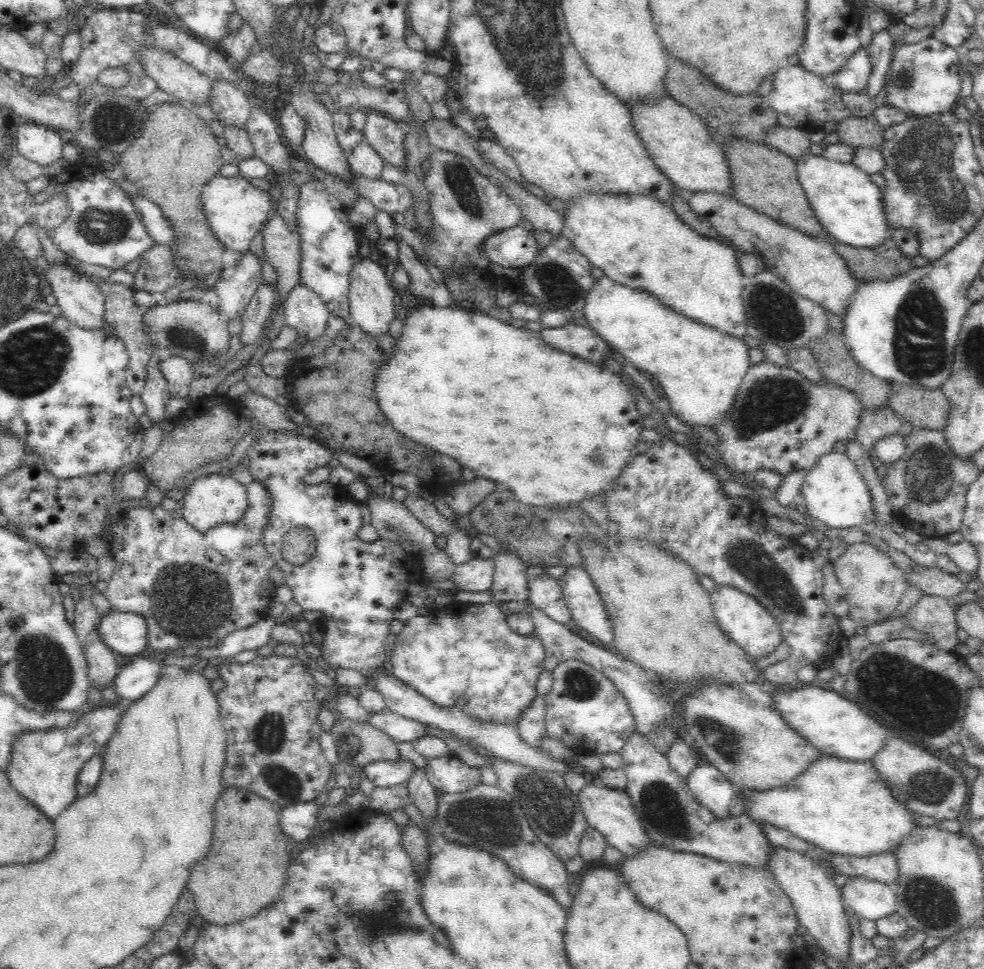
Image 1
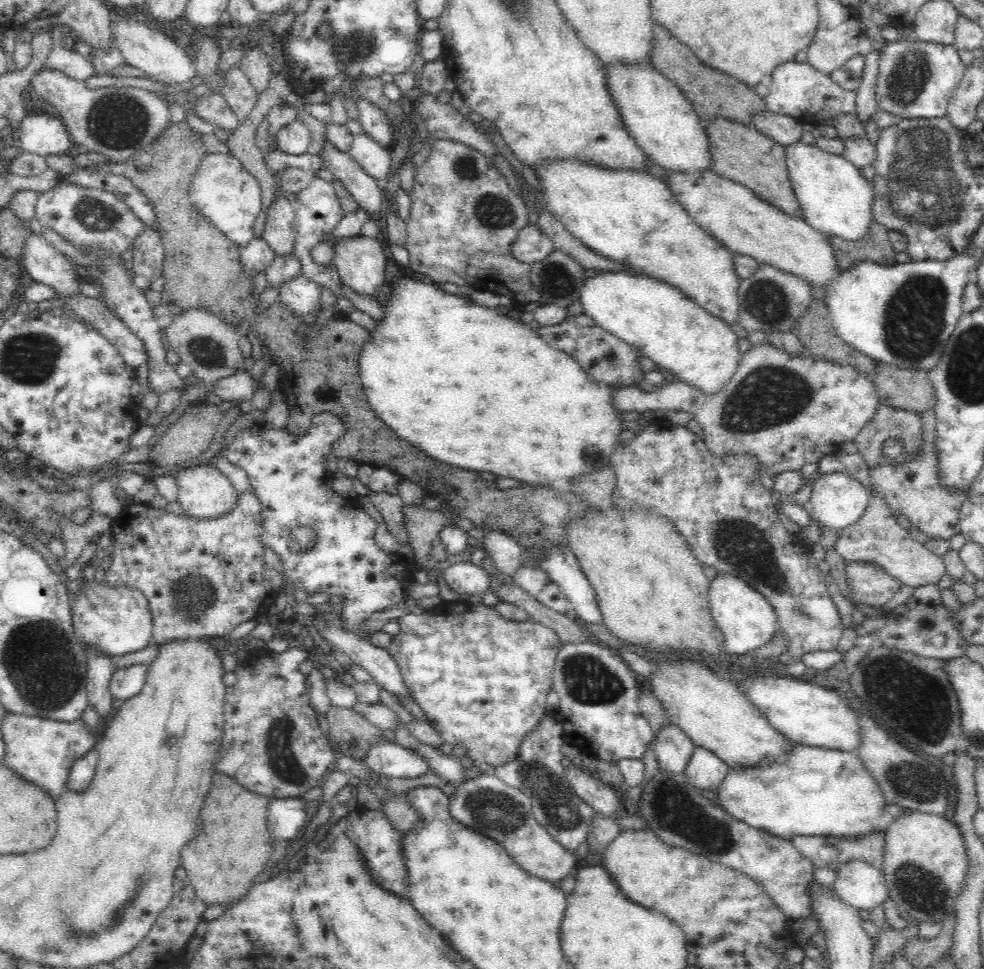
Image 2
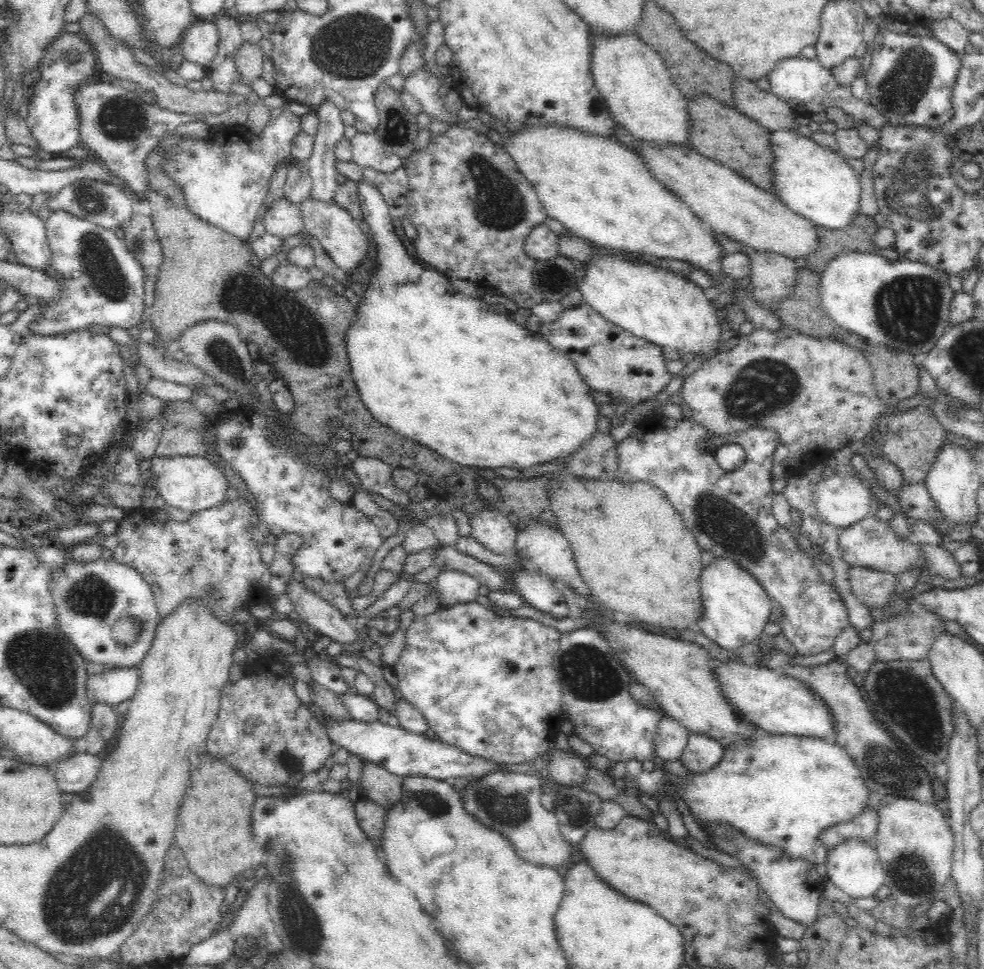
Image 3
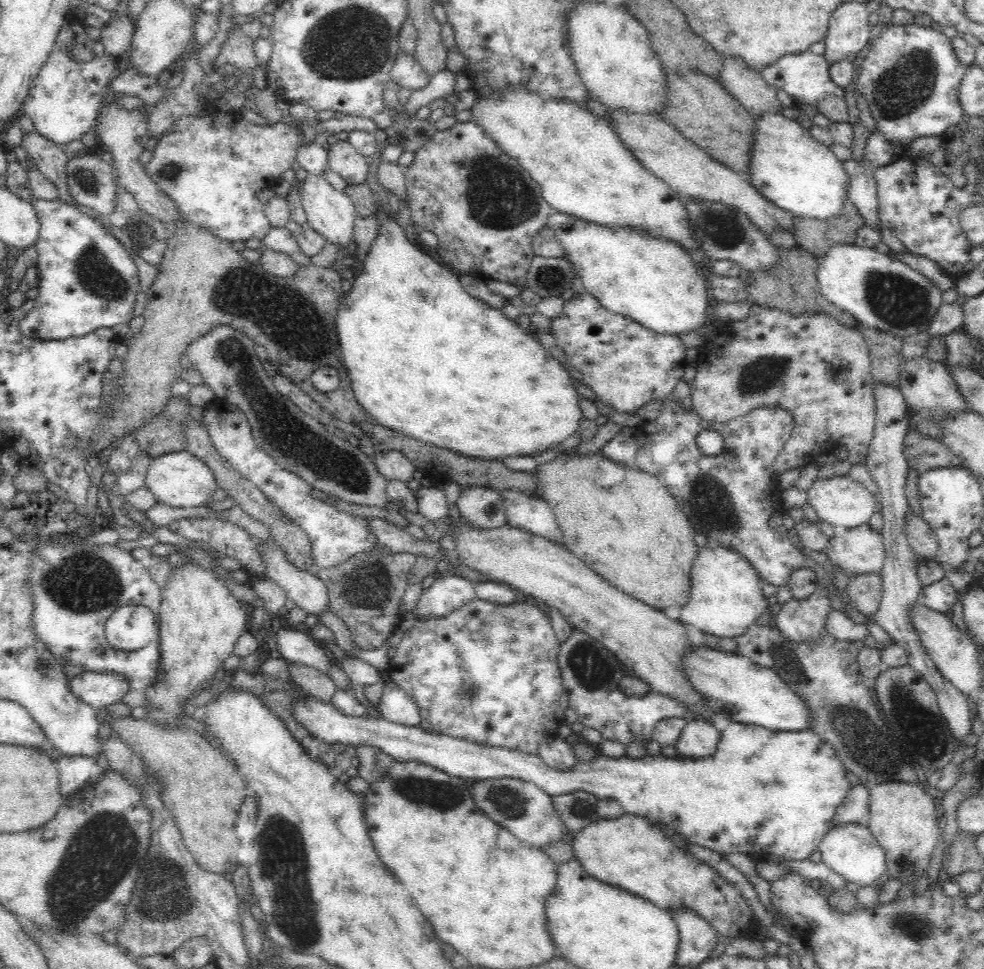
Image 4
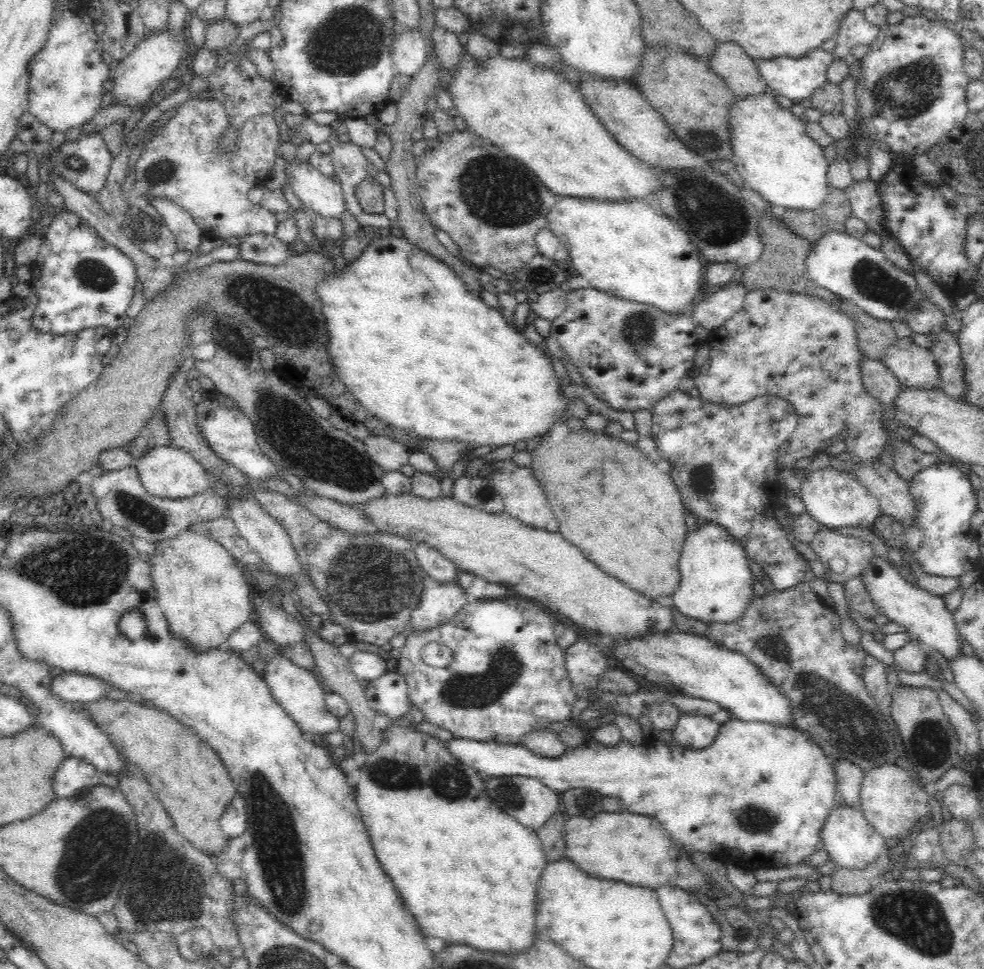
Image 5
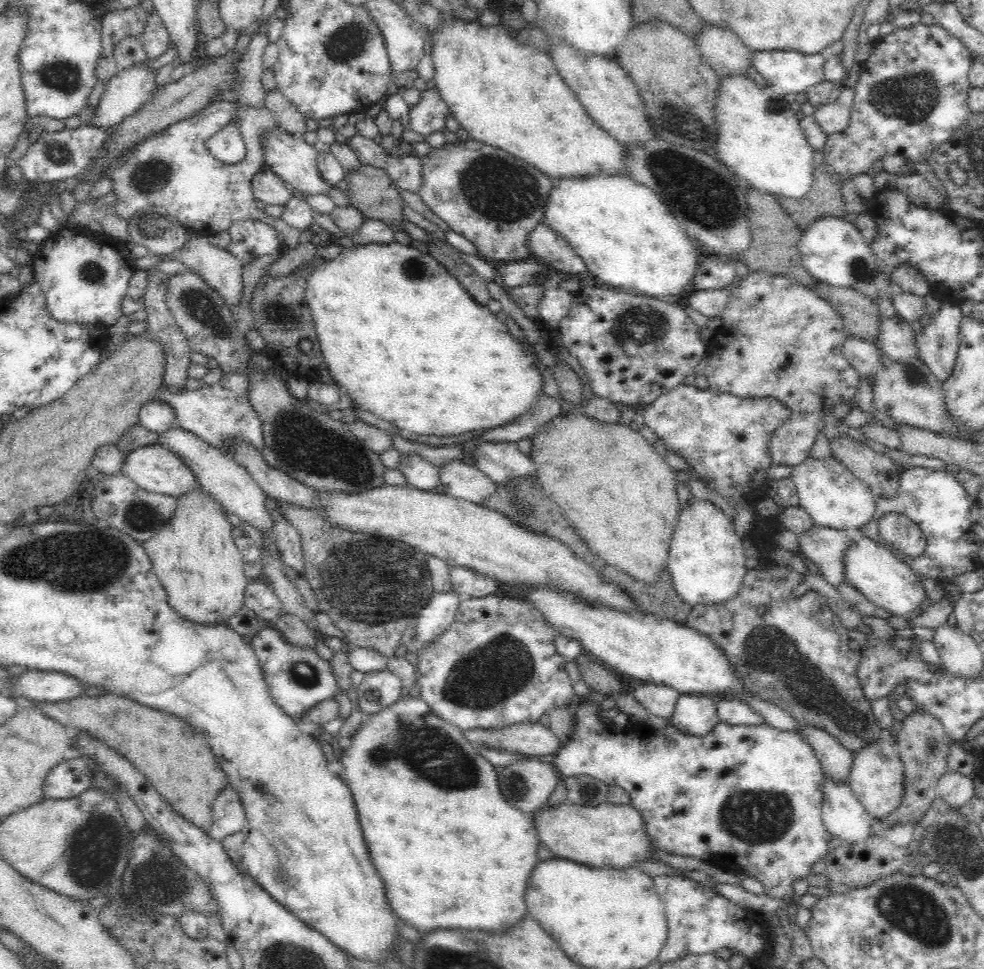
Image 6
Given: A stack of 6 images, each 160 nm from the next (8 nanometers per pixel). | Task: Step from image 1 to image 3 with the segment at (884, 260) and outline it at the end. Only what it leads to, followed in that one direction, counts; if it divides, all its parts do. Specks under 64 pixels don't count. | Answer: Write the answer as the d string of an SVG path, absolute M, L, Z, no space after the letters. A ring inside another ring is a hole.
M859 212L853 218L853 223L849 227L832 230L824 227L816 227L818 232L818 250L805 260L812 270L821 274L826 266L834 260L834 256L842 252L878 252L873 241L875 232L879 226L872 216Z

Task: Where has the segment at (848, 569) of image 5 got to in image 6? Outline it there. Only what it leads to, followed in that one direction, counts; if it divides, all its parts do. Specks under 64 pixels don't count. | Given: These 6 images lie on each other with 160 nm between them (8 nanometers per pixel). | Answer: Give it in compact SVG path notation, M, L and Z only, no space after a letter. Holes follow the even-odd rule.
M814 525L797 536L800 552L812 560L832 586L845 580L846 550L854 544L844 531Z

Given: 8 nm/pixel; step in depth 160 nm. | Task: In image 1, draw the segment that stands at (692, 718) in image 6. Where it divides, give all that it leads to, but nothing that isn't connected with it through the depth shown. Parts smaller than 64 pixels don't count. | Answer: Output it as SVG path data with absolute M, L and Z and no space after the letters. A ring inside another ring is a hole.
M701 758L686 780L689 792L717 820L728 820L736 795L732 784L716 767Z

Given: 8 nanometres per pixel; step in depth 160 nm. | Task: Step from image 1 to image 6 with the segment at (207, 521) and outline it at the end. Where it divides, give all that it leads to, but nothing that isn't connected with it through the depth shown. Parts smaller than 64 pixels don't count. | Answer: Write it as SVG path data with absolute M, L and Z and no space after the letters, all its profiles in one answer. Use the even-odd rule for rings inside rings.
M160 443L141 446L126 453L121 474L131 478L140 488L156 494L179 497L198 485L192 469L169 448Z

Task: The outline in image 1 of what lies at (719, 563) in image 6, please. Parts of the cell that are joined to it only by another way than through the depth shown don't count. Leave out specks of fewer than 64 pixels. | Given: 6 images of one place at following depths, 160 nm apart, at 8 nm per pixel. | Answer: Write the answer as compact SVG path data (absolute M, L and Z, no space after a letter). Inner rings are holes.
M732 586L716 587L710 594L713 616L717 620L719 627L728 638L738 643L749 656L756 660L773 653L777 646L782 642L783 636L776 619L756 600L754 597Z

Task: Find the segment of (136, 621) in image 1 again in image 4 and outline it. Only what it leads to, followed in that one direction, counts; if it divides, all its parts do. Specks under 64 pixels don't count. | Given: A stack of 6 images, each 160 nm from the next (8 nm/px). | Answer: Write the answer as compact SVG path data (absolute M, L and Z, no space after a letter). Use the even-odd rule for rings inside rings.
M46 544L40 546L31 555L29 587L33 594L32 628L37 638L42 640L56 656L71 664L80 664L86 671L113 672L123 674L129 680L142 680L150 686L158 678L160 670L159 639L140 650L116 650L105 637L105 622L115 611L115 607L126 605L144 605L154 613L156 626L161 609L162 590L154 583L146 567L131 552L122 552L116 546L92 546L90 544Z

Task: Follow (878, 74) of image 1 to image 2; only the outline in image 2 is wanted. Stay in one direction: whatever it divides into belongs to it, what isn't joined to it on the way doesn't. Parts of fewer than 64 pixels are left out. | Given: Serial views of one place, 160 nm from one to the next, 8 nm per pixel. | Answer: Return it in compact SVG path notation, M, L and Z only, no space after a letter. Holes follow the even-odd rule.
M872 50L865 55L862 82L855 92L855 112L866 122L879 108L876 100L876 83L880 68L880 50Z

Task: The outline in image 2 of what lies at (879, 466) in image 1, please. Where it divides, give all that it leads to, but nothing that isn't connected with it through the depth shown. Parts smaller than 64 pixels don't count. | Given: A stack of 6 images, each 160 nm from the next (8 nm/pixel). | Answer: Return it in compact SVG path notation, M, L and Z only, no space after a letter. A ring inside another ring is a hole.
M880 405L879 410L866 422L864 428L856 435L853 442L857 446L857 452L865 460L868 467L876 466L876 464L882 465L884 462L903 462L902 459L896 460L884 460L882 453L880 453L880 446L886 438L897 438L903 442L905 448L905 458L908 458L908 454L914 454L916 448L920 446L920 438L922 438L922 423L921 416L910 411L902 411L891 408L887 405Z

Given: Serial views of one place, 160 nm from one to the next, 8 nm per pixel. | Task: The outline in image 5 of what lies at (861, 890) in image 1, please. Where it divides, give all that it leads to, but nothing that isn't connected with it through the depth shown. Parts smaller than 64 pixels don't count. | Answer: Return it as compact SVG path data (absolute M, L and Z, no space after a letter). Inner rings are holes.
M835 806L821 832L823 848L828 860L842 868L863 869L875 863L887 848L885 838L866 820L862 812L848 806Z

